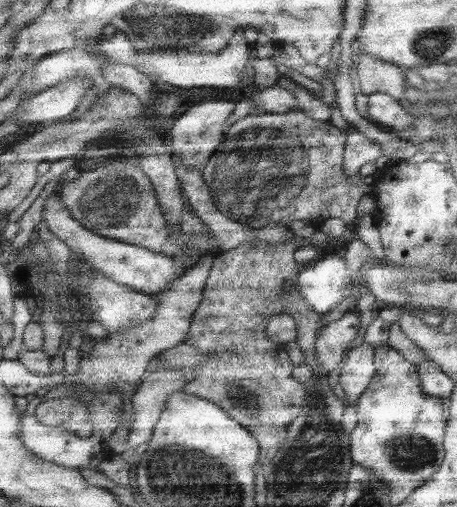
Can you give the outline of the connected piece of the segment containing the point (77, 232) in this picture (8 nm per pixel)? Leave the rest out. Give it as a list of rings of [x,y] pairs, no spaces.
[[[51,194],[45,204],[43,204],[43,220],[49,226],[49,230],[63,240],[73,252],[81,254],[95,270],[99,270],[103,276],[125,284],[137,292],[145,292],[145,294],[153,294],[157,296],[159,292],[169,290],[169,286],[173,282],[177,282],[179,278],[183,278],[187,274],[189,268],[181,270],[177,268],[177,264],[173,264],[171,256],[165,254],[157,254],[153,250],[147,250],[143,246],[133,246],[133,244],[123,244],[123,242],[115,242],[109,240],[105,236],[97,236],[95,232],[87,230],[85,226],[81,226],[79,220],[73,218],[71,210],[65,206],[65,202],[59,200],[59,194]]]

